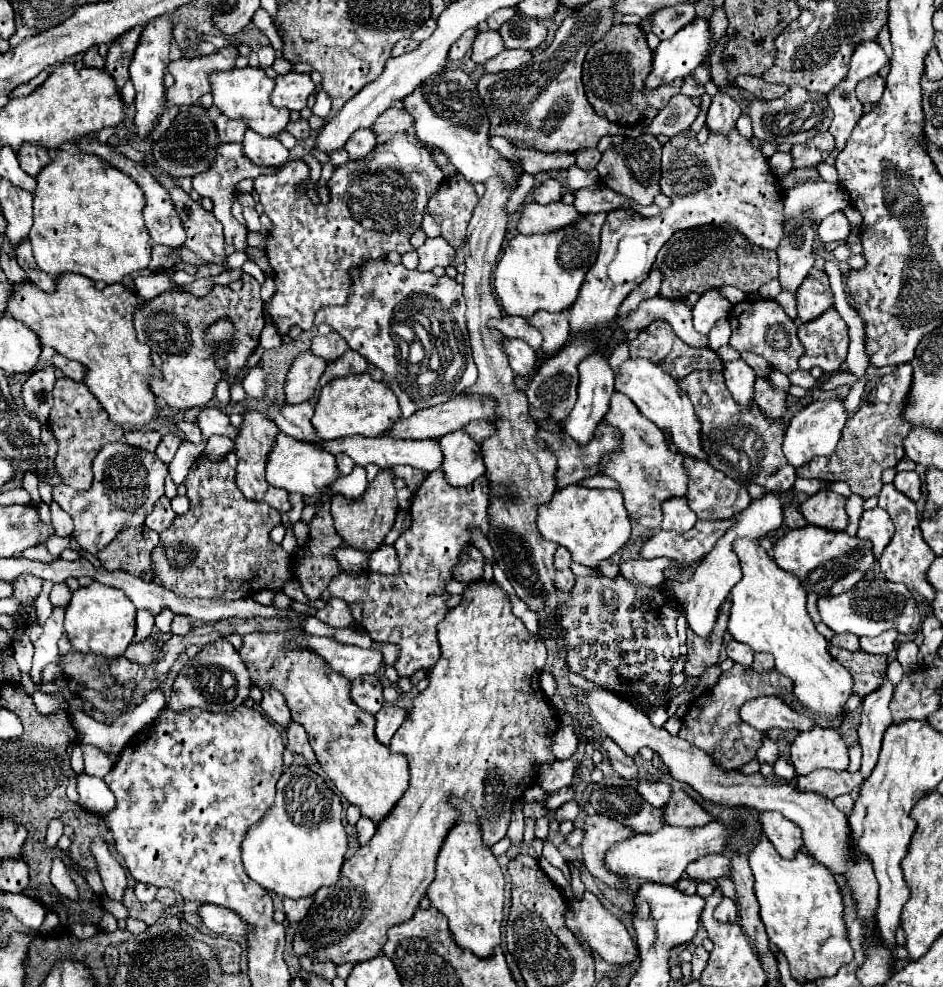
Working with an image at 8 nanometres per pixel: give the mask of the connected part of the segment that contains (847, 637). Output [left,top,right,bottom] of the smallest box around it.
[817,624,861,652]

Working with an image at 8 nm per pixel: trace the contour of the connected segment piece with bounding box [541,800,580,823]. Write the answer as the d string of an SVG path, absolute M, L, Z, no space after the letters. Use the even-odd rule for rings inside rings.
M571 800L563 804L561 807L559 807L554 813L551 811L549 812L549 816L545 814L545 816L541 816L541 818L547 817L547 819L550 822L557 820L559 823L566 820L574 821L578 816L579 812L580 807L578 803L574 800Z

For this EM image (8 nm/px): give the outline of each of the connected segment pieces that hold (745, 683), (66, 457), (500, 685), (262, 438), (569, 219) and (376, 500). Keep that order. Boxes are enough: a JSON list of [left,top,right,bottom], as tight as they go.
[[679,664,793,768],[49,376,125,484],[293,578,559,964],[233,408,291,512],[517,202,581,234],[331,468,399,552]]

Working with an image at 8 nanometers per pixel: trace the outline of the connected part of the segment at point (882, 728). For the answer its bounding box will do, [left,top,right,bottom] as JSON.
[859,678,893,776]

